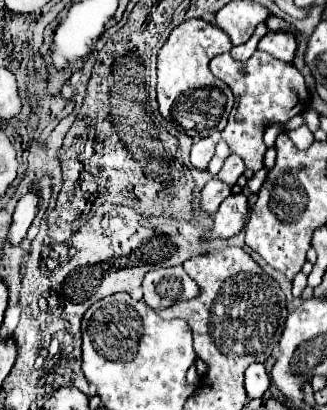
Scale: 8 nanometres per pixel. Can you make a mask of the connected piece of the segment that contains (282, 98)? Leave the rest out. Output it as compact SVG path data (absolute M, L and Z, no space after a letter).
M256 51L248 61L234 61L230 53L222 53L210 61L210 71L214 77L222 79L234 93L236 105L228 117L228 125L222 131L222 139L228 143L230 151L242 157L246 168L260 171L264 167L264 155L267 147L263 141L266 121L286 123L294 115L306 111L308 107L308 89L302 73L264 51Z

